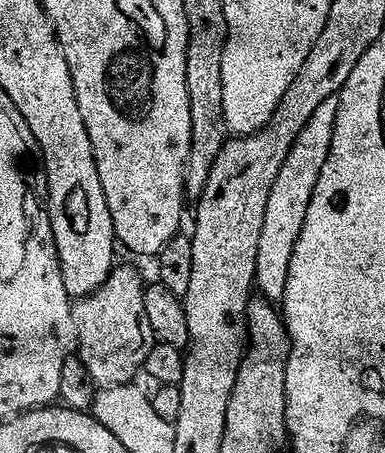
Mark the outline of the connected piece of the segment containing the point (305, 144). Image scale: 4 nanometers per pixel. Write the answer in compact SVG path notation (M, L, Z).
M325 100L319 105L311 118L311 125L287 155L287 161L279 169L279 175L271 189L269 204L265 208L265 228L261 228L261 244L257 248L255 284L262 297L272 304L282 303L285 296L289 280L289 264L293 260L293 252L297 248L297 240L305 224L307 206L311 202L319 179L319 161L326 158L331 145L331 131L335 128L338 111L339 103L335 100Z

